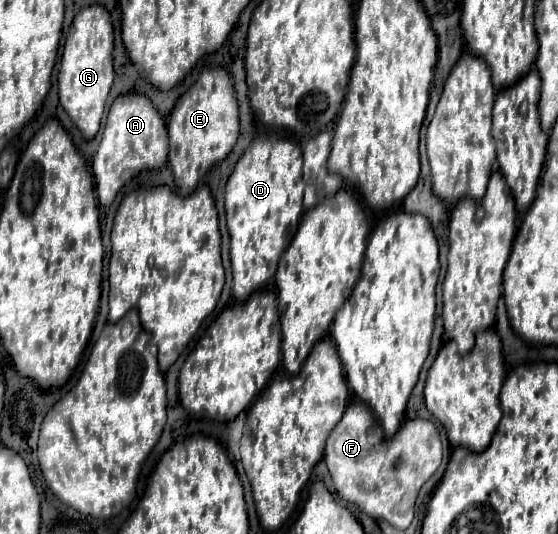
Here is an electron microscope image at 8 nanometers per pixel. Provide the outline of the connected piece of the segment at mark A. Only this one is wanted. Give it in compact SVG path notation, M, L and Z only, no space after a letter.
M141 94L119 96L109 114L99 150L93 158L93 178L97 186L97 198L103 208L111 206L119 190L139 176L143 170L159 170L167 164L167 128L165 120L153 108L151 100Z

